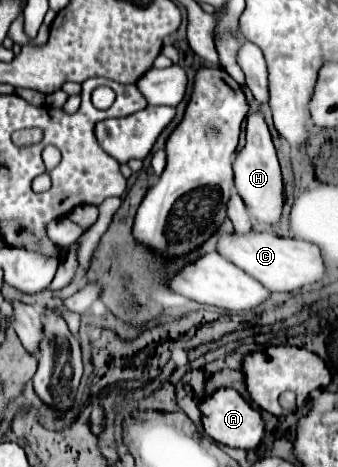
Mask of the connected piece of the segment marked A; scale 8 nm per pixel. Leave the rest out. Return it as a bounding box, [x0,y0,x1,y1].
[200,388,264,450]

